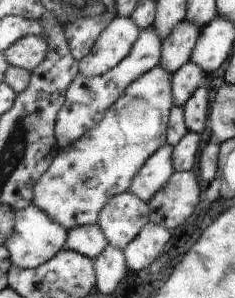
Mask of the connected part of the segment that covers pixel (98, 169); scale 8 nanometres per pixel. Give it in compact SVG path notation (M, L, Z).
M156 66L133 81L103 119L81 139L69 143L41 175L35 189L35 204L65 231L98 223L99 212L115 195L127 192L133 177L157 149L167 143L168 121L175 105L172 74Z

